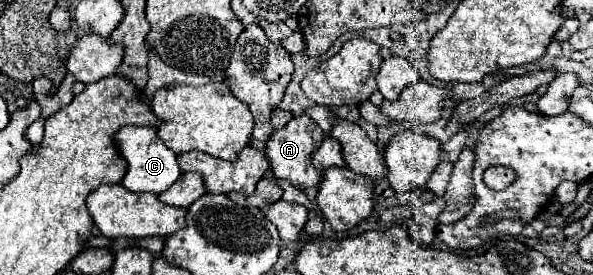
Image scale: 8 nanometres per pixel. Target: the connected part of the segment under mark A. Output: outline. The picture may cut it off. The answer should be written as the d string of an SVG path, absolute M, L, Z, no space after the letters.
M307 115L293 117L283 129L273 131L273 135L265 143L265 147L267 147L267 157L269 157L271 171L275 173L275 177L287 179L295 187L299 187L299 189L307 189L307 187L319 185L321 173L313 167L311 155L313 155L315 149L319 149L323 139L325 139L325 131L319 129L319 125L311 117L307 117Z

